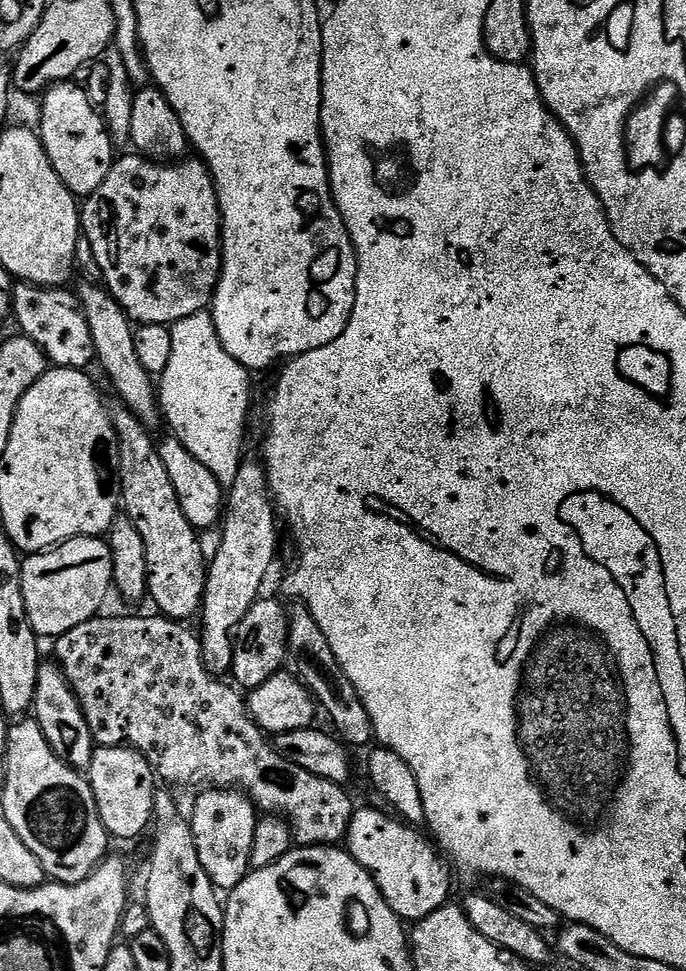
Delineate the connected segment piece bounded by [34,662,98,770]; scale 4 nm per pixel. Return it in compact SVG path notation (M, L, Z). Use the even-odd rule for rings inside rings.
M55 662L41 663L38 670L38 686L34 718L42 726L42 734L56 754L64 757L71 768L87 770L98 747L96 739L90 734L90 726L86 722L86 714L82 714L82 706L64 676L59 664Z

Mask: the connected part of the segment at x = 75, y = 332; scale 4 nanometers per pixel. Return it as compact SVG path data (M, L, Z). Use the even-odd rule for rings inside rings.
M17 283L12 290L12 316L21 333L29 336L34 343L42 349L49 365L57 368L79 368L87 369L96 359L94 350L94 338L90 338L90 322L86 322L86 314L80 305L79 295L71 292L71 287L61 286L59 288L43 288L37 284Z

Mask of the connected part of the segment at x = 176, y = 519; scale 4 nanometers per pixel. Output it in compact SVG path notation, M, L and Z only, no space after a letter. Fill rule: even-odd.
M117 407L111 413L112 425L118 438L120 451L120 495L123 511L138 526L142 542L146 542L148 563L148 596L159 611L169 620L188 622L201 611L208 570L200 549L197 529L186 522L182 506L178 506L178 494L174 494L174 482L166 474L166 462L162 462L157 441L152 441L149 429L141 423L129 408Z

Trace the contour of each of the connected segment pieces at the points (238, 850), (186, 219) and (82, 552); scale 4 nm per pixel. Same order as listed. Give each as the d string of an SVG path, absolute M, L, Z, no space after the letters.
M209 787L196 800L190 812L194 842L198 846L198 862L218 890L231 890L248 877L252 868L252 847L258 809L245 793L230 788Z
M139 154L124 156L115 161L106 174L106 182L94 190L94 194L87 197L82 204L82 236L92 247L92 256L96 259L96 264L100 267L100 272L104 275L103 283L106 285L113 298L124 307L124 312L128 319L141 324L162 324L171 326L180 319L189 318L190 315L198 314L207 309L212 303L212 298L216 294L216 284L220 281L220 204L216 201L216 184L212 176L208 173L208 165L199 158L180 158L175 162L157 162L147 159Z
M79 536L65 540L46 552L29 555L20 565L22 598L26 598L26 614L37 637L55 638L82 626L82 622L101 615L108 591L113 591L112 552L108 541L95 536Z

